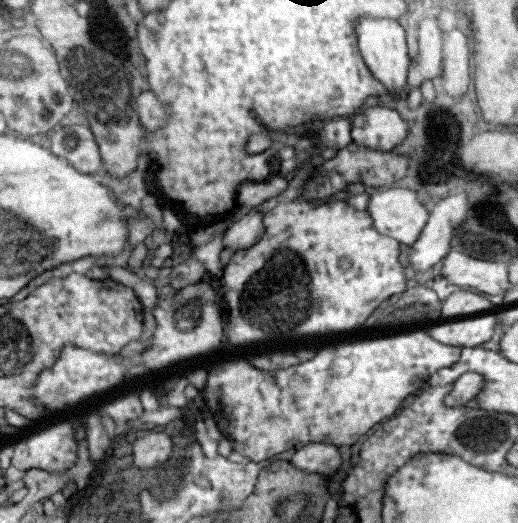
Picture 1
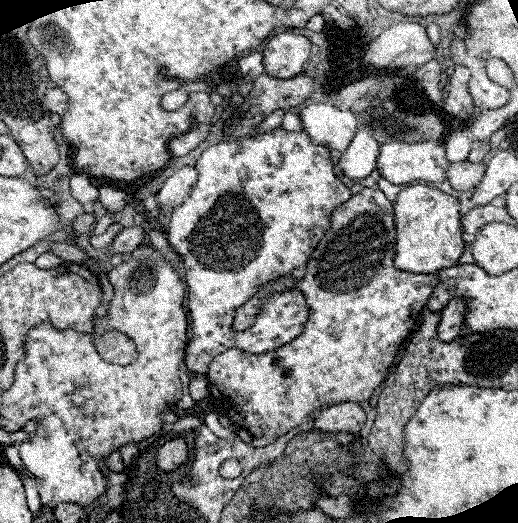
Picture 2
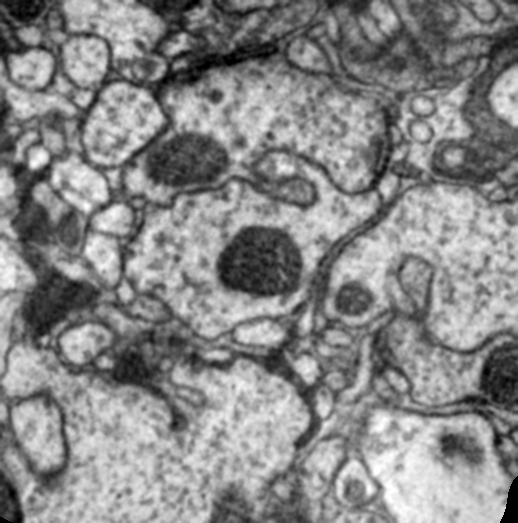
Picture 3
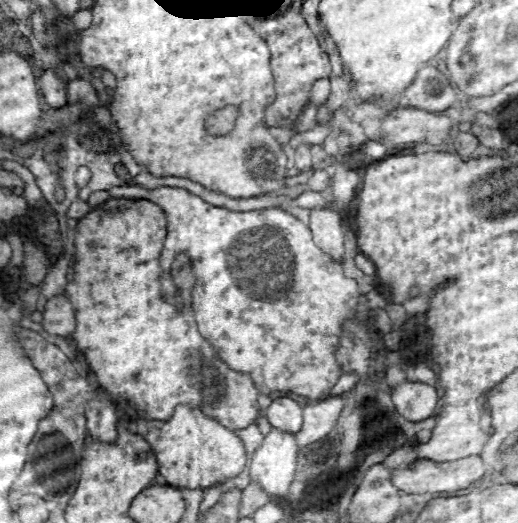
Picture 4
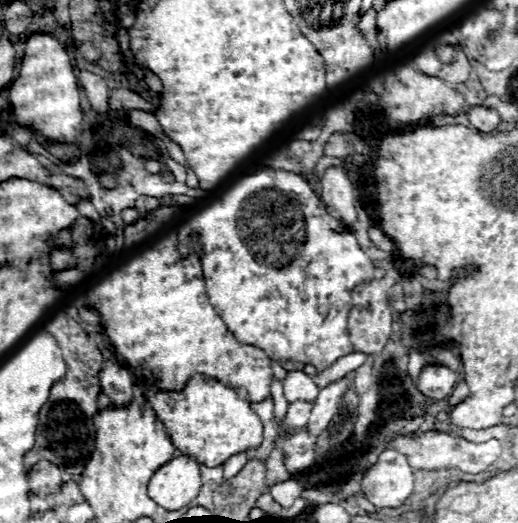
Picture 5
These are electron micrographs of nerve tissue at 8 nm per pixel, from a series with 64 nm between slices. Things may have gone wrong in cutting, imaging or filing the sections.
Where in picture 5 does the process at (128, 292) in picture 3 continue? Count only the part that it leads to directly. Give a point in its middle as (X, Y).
(343, 368)

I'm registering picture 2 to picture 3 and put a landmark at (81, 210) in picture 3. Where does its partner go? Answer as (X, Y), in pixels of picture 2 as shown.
(386, 145)

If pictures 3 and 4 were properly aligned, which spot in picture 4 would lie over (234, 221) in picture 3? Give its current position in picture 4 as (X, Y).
(241, 310)

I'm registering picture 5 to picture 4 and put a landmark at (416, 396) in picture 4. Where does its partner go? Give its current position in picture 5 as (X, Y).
(435, 375)

